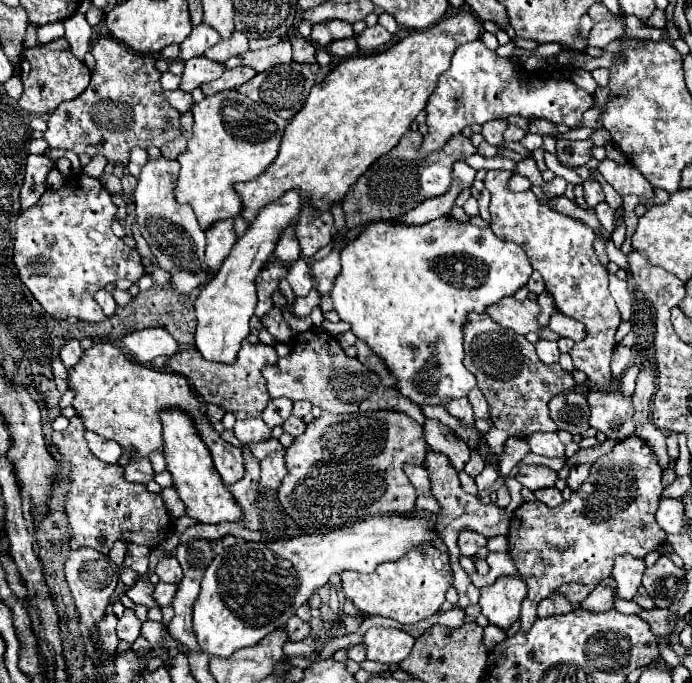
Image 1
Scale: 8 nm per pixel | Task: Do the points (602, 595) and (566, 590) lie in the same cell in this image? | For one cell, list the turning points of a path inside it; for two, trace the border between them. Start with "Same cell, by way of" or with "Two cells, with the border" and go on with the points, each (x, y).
Two cells, with the border (575, 608), (577, 605), (580, 605), (580, 602), (583, 602), (590, 595), (590, 592), (592, 592), (593, 590), (593, 586)

